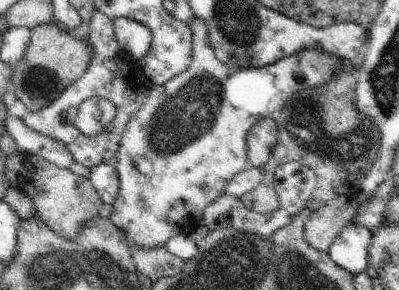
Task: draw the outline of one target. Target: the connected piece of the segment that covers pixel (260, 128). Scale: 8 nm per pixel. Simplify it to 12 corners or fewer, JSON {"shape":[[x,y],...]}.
{"shape":[[275,116],[257,121],[247,135],[247,158],[267,165],[276,144]]}

